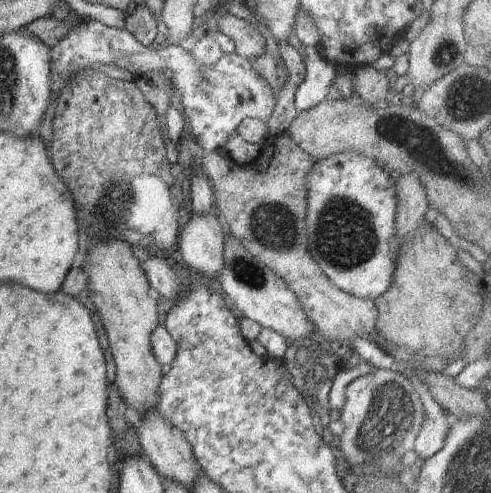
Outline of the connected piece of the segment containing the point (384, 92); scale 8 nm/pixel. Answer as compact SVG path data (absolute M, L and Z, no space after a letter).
M371 65L358 67L353 77L353 90L358 92L366 104L386 100L388 95L388 77L384 71L374 69Z

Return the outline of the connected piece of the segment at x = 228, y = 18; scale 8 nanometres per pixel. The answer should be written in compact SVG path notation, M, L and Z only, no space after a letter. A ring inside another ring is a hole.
M216 11L218 31L234 40L235 52L249 59L266 51L265 39L258 23L234 16L231 12Z

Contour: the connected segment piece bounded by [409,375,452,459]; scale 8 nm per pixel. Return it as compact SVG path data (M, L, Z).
M409 375L409 379L420 395L425 410L425 419L416 435L413 450L418 457L427 459L444 446L444 439L452 419L444 416L443 408L434 400L429 388L426 388L418 377Z

